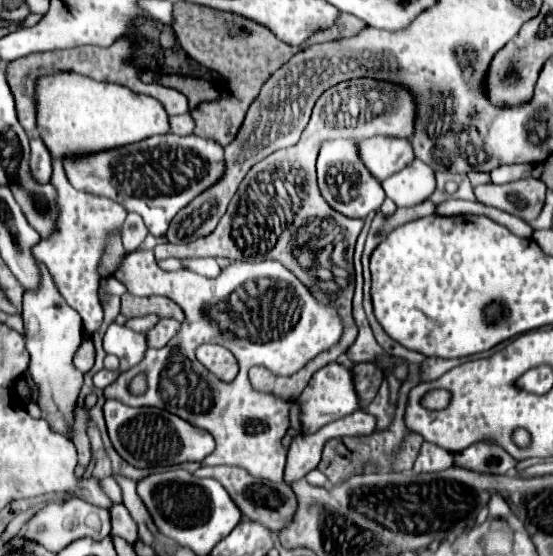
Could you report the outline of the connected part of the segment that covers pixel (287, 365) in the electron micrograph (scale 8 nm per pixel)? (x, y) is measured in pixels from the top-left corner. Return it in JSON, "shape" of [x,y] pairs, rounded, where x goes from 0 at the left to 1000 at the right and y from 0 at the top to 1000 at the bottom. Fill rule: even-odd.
{"shape":[[[250,448],[217,469],[206,498],[231,527],[268,523],[271,531],[311,538],[329,552],[336,574],[322,603],[311,606],[300,624],[268,631],[250,656],[221,667],[213,682],[188,700],[188,714],[235,732],[286,732],[373,772],[387,786],[391,808],[365,836],[438,840],[459,858],[506,869],[521,804],[528,790],[546,779],[542,739],[528,721],[459,703],[448,685],[448,664],[477,656],[499,674],[535,671],[575,635],[615,613],[618,577],[611,559],[575,545],[561,523],[499,469],[423,469],[398,498],[376,502],[340,484],[293,487],[275,451]],[[365,617],[398,617],[427,638],[434,671],[420,689],[398,689],[354,646],[351,631]],[[253,667],[268,674],[268,703],[253,714],[239,714],[231,689]]]}

